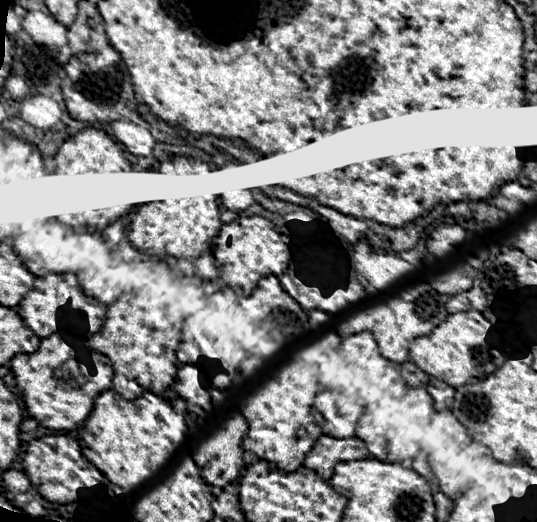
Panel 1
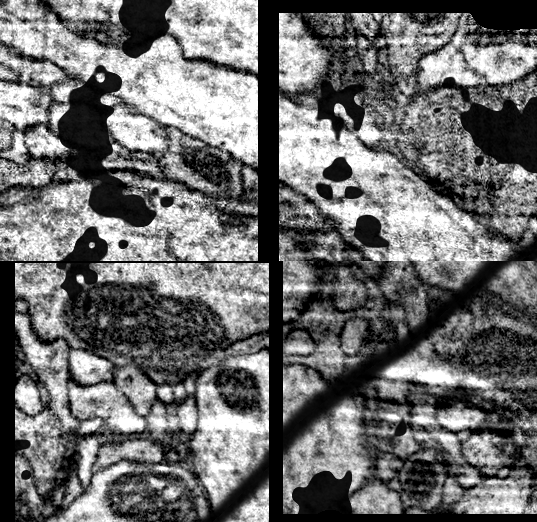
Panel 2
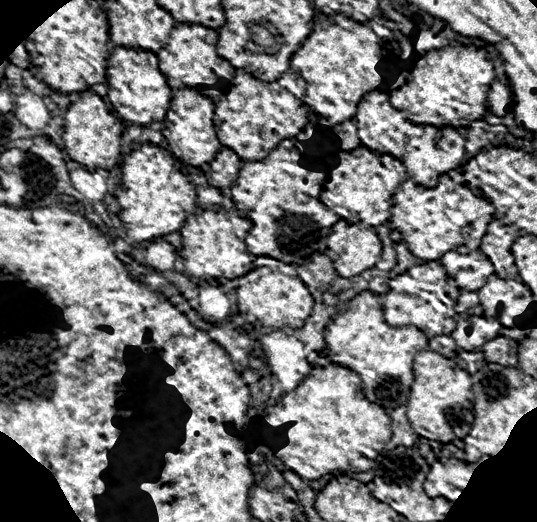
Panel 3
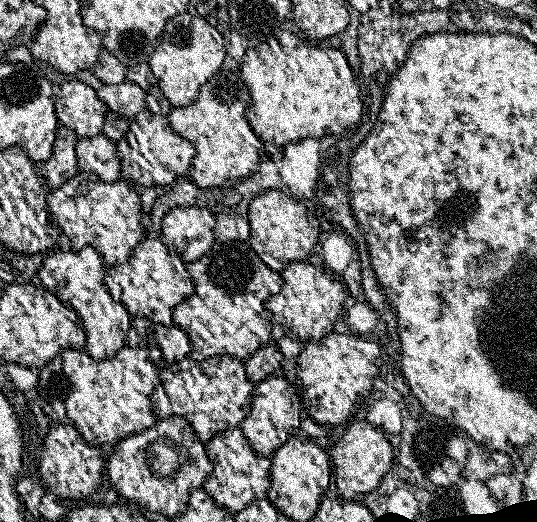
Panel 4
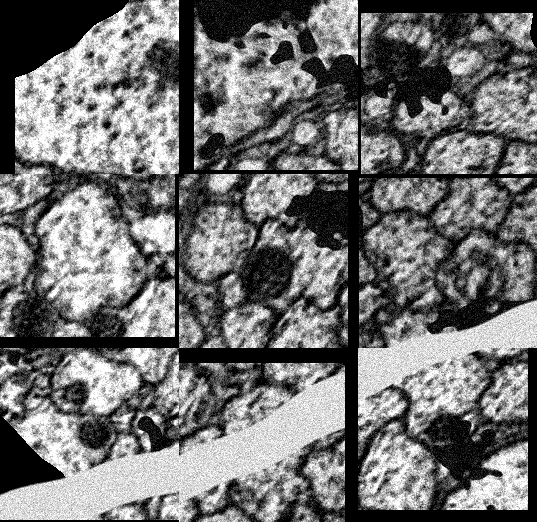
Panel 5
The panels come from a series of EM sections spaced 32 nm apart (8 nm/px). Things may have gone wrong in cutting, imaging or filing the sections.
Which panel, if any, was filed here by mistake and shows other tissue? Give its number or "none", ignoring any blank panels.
2

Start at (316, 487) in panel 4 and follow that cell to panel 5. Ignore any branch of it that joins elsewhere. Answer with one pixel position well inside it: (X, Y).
(458, 156)

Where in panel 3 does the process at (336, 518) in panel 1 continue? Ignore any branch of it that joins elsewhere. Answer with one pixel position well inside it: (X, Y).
(518, 184)

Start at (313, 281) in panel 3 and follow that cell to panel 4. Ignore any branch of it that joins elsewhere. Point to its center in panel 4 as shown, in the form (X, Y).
(229, 228)

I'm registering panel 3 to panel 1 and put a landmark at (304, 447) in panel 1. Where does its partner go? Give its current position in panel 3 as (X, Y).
(480, 226)

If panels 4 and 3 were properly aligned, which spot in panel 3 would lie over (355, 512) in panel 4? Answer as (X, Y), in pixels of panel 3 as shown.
(71, 84)

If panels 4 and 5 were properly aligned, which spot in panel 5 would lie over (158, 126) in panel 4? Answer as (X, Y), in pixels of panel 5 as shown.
(167, 390)

